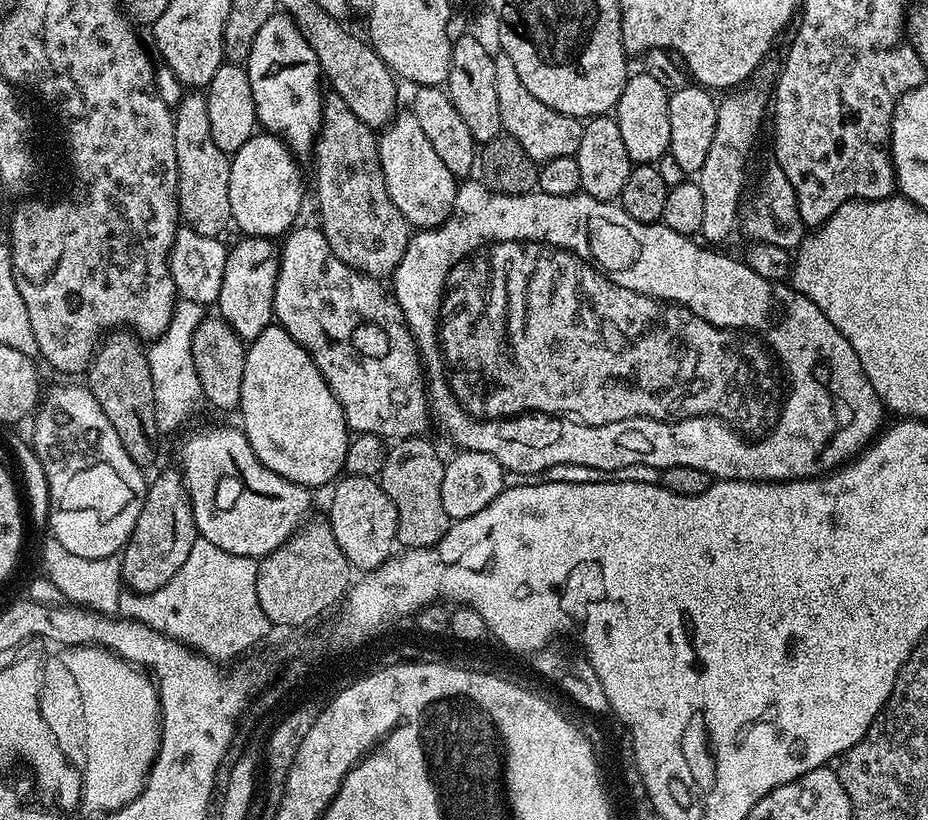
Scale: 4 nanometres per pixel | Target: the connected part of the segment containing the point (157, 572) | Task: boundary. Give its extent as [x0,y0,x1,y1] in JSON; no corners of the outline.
[122,467,198,593]

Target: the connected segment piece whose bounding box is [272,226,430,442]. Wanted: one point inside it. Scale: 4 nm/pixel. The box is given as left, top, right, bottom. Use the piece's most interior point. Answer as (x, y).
(353, 329)

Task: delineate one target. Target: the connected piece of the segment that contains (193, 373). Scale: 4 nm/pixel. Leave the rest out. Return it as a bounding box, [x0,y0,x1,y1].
[147,299,206,434]

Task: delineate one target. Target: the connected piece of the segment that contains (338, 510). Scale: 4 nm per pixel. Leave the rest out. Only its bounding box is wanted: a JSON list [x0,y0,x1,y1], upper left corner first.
[326,475,398,572]

